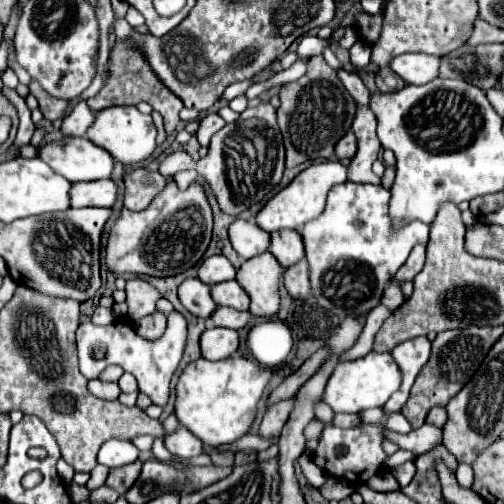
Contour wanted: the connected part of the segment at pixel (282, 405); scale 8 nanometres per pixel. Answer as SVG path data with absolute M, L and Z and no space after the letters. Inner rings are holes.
M296 396L272 404L272 406L266 410L264 420L262 420L262 424L260 424L260 436L270 438L270 436L280 434L282 426L288 422L288 418L290 418L290 414L292 414L292 410L294 410L294 404L296 404Z

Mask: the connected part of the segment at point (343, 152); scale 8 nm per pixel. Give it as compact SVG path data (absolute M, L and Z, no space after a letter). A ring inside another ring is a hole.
M346 132L344 138L340 138L338 146L336 146L336 156L342 160L342 158L354 158L354 154L358 152L358 142L354 138L352 132Z

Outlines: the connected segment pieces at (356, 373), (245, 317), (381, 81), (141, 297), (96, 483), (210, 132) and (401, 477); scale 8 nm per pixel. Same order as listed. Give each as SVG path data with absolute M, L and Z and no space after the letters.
M370 352L364 358L336 366L336 370L330 376L326 390L324 390L324 402L334 412L348 412L348 414L362 412L366 408L384 406L390 400L390 396L400 388L400 382L402 382L402 374L400 374L400 368L394 362L392 354Z
M218 308L214 312L214 318L212 322L216 326L224 326L224 328L232 328L232 330L242 330L248 326L252 314L250 312L240 312L240 310L234 310L234 308Z
M382 68L376 74L376 86L380 88L380 92L390 94L394 90L402 90L406 86L406 82L402 78L398 78L398 74L394 74L392 68Z
M134 278L126 282L126 304L128 304L128 314L134 320L140 320L148 314L156 312L156 302L162 298L162 294L150 286L146 280Z
M98 464L98 466L92 470L90 480L86 482L86 488L88 488L88 490L96 490L96 488L104 486L106 476L108 476L108 468L106 468L106 466L102 466L102 464Z
M210 112L208 116L204 116L202 122L200 122L200 130L196 132L196 138L198 138L200 146L208 146L208 144L210 144L210 138L212 138L224 124L226 124L226 122L224 122L218 114L214 114L214 112Z
M404 462L402 466L396 466L392 472L394 472L394 478L398 480L398 484L404 488L410 484L410 480L416 472L416 466L414 466L414 462Z

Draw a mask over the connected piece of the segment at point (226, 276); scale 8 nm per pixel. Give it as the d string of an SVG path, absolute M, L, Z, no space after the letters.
M210 256L202 262L200 270L198 270L198 278L208 284L220 284L226 280L234 280L236 278L236 268L232 266L232 262L226 256Z

